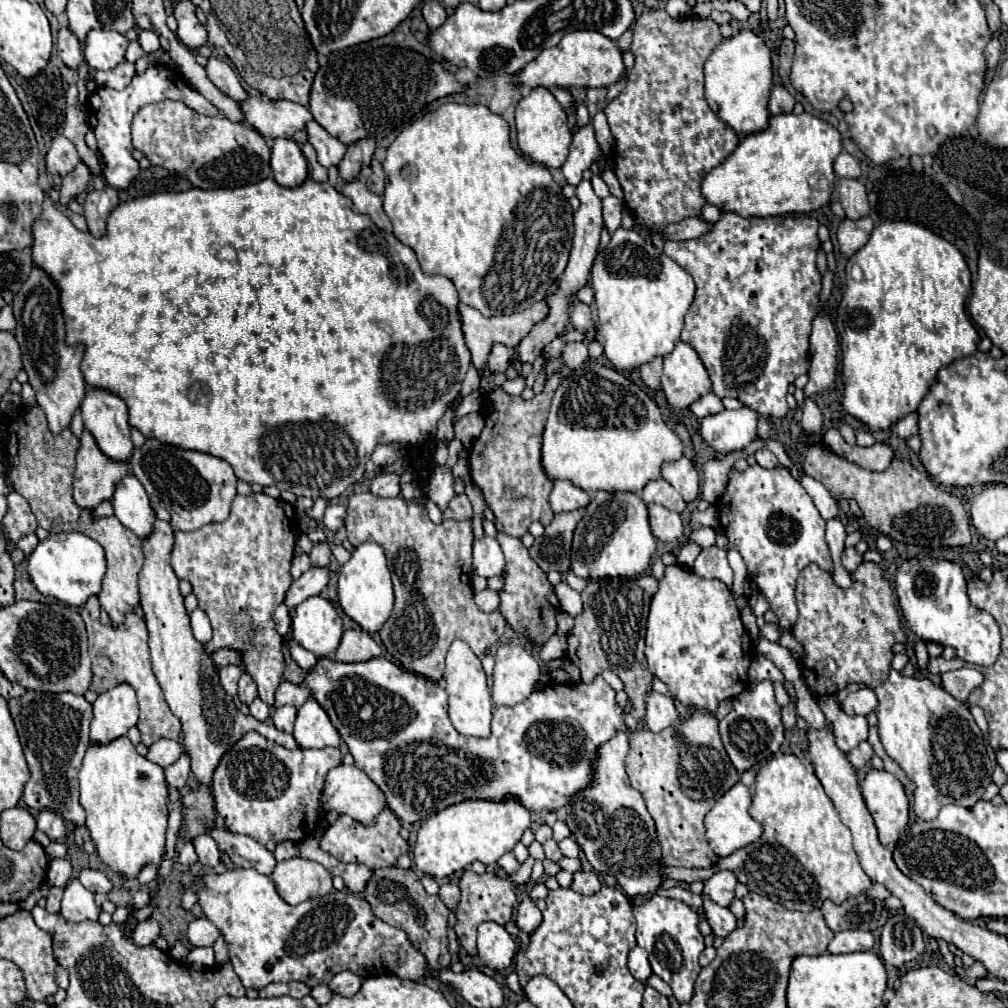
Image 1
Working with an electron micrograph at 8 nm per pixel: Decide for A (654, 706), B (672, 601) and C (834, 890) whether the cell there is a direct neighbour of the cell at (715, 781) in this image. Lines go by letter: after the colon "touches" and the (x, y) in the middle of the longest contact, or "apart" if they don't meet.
A: touches (665, 728)
B: touches (703, 711)
C: touches (692, 868)

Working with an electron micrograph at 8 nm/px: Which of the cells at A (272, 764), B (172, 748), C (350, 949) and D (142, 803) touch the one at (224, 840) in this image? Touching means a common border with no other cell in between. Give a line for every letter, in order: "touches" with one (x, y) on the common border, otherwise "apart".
A: touches (251, 837)
B: apart
C: touches (253, 869)
D: apart

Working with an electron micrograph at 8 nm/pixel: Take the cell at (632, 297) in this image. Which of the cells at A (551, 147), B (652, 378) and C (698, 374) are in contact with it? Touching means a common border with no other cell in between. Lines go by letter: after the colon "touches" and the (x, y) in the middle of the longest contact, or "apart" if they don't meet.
A: apart
B: touches (651, 360)
C: touches (671, 350)

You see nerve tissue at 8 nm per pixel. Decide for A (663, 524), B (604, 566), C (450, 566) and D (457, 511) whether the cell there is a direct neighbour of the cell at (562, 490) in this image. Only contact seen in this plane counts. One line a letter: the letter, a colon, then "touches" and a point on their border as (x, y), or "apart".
A: apart
B: touches (589, 502)
C: apart
D: apart

